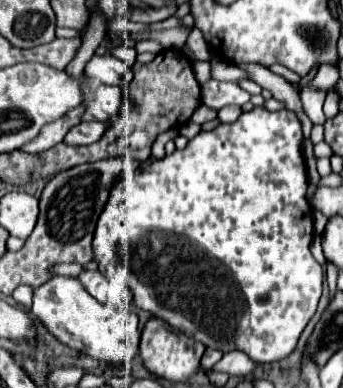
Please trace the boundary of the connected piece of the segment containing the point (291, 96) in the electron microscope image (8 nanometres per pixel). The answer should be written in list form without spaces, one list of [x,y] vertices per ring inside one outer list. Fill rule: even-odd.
[[[243,65],[241,69],[245,69],[255,83],[259,83],[263,89],[267,89],[267,91],[273,95],[273,99],[281,101],[287,111],[293,111],[293,113],[299,117],[299,121],[301,121],[301,125],[303,125],[303,133],[305,133],[305,137],[309,139],[313,123],[309,121],[307,115],[303,115],[299,91],[297,91],[287,79],[283,79],[283,77],[279,77],[279,75],[275,75],[275,73],[271,73],[267,67]]]

